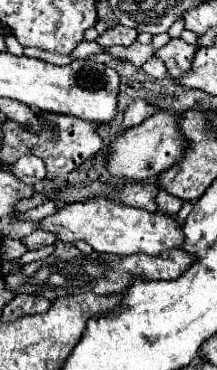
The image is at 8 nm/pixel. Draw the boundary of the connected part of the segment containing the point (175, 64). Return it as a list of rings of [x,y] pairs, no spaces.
[[[181,38],[169,40],[163,48],[155,50],[155,56],[161,58],[167,66],[167,74],[173,76],[175,80],[179,80],[181,76],[185,76],[185,72],[191,70],[191,60],[195,56],[197,48],[193,48],[191,44],[187,44]]]

